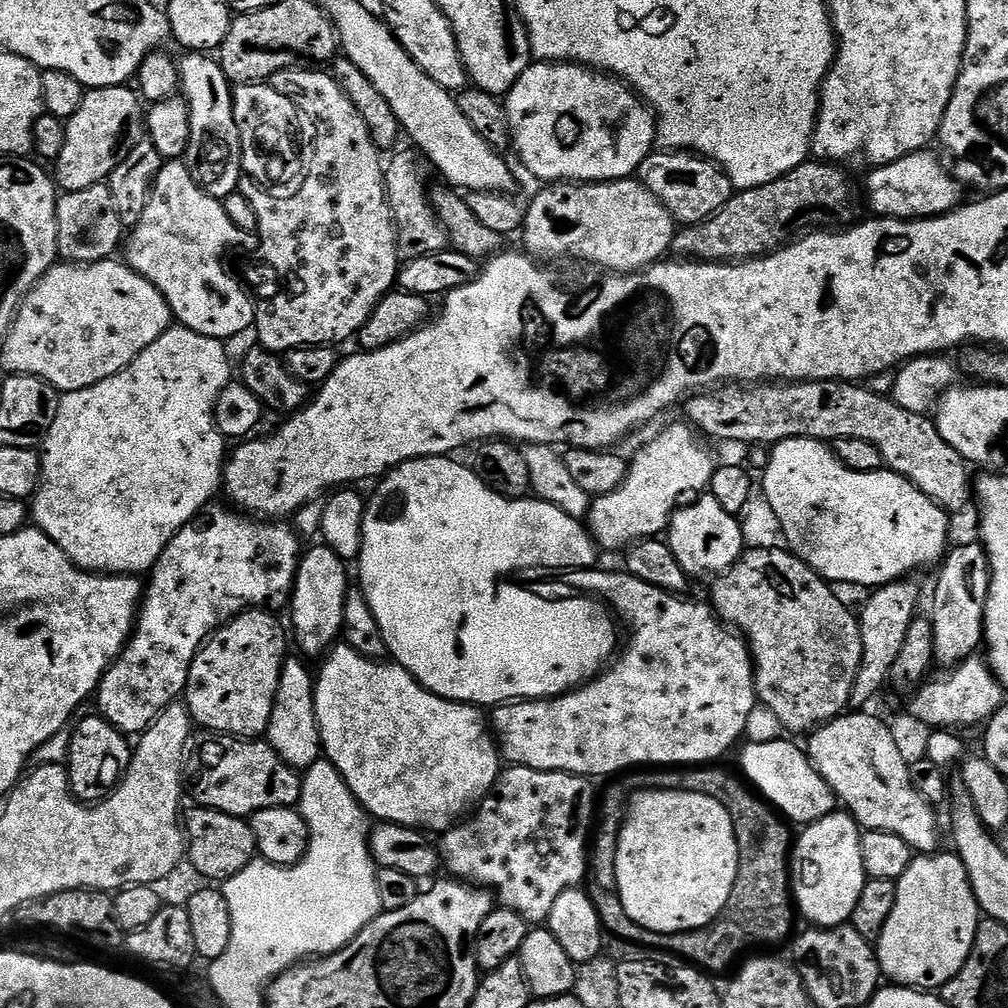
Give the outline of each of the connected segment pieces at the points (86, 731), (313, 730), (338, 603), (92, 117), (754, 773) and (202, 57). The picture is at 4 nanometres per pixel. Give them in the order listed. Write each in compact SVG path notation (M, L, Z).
M99 714L88 716L78 724L72 728L72 741L66 761L68 783L72 785L72 795L77 800L99 802L124 779L124 772L130 766L134 748L125 733L120 732Z
M285 659L282 666L282 674L278 678L278 694L274 698L274 710L270 714L270 726L266 733L266 739L272 745L272 749L289 764L291 768L303 770L321 759L320 731L318 730L318 718L314 706L314 694L316 685L313 673L308 673L305 661Z
M317 543L317 548L312 548L300 557L300 565L296 571L296 583L292 585L290 593L290 605L292 604L292 628L296 631L294 644L305 652L303 655L323 657L341 639L344 631L344 607L346 606L346 594L350 591L350 579L347 576L346 562L334 550L330 550L327 544Z
M128 86L93 88L85 91L82 106L78 106L78 114L74 114L66 122L66 146L62 146L62 154L54 162L54 168L56 168L54 180L64 192L86 190L90 186L107 181L122 155L122 149L125 147L124 135L127 134L128 127L136 128L139 124L141 127L142 108L140 112L140 104L142 105L141 97Z
M760 740L757 744L748 744L742 748L739 749L739 752L741 751L739 771L746 777L747 783L781 817L787 818L793 825L813 824L815 820L831 814L837 807L838 801L831 786L808 761L808 753L801 745L799 748L788 740Z
M188 54L185 57L184 61L182 59L179 61L178 69L180 71L180 92L183 99L188 101L190 110L190 146L182 160L187 164L196 185L207 196L215 196L222 202L231 192L235 192L241 187L240 176L242 177L244 167L238 126L234 122L233 85L229 84L219 59L208 54Z

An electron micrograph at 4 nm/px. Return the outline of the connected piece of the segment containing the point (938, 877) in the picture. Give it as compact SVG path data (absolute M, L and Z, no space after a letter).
M937 851L935 854L920 854L912 861L912 865L906 870L906 874L902 874L902 878L896 881L896 889L898 890L898 898L894 898L894 910L890 913L890 918L886 918L886 926L882 926L882 934L874 941L876 949L876 960L880 964L880 971L885 977L888 976L893 985L903 986L905 988L915 988L917 990L940 990L946 982L950 982L950 978L954 978L954 974L958 974L958 970L962 970L962 966L966 962L966 958L970 954L970 950L974 946L974 938L976 931L982 919L982 913L978 902L974 898L974 890L970 886L970 878L966 874L966 866L962 866L960 857L951 851Z

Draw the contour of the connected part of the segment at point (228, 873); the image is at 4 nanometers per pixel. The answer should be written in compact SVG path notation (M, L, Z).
M193 807L193 812L187 813L182 827L186 837L186 860L192 863L192 868L200 876L205 876L208 882L223 882L234 878L238 870L246 870L250 861L257 859L258 853L254 842L254 830L247 819L239 816L231 816L225 812L219 812L213 808Z

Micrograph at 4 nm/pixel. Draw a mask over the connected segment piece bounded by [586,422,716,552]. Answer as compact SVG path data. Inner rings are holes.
M681 422L658 433L656 440L650 441L636 457L631 457L623 482L605 496L595 497L586 513L586 527L597 549L616 552L619 548L624 550L641 540L667 533L672 513L681 503L680 496L703 493L716 472L703 442L701 433Z

